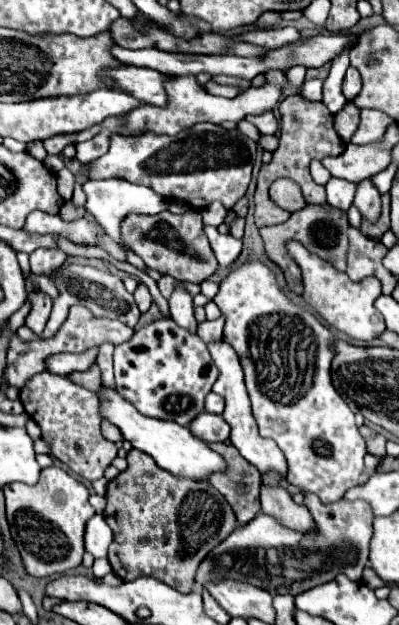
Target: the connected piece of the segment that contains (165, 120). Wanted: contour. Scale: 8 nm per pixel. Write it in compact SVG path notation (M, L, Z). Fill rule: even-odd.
M267 70L265 72L265 84L259 86L259 88L247 88L245 92L241 92L239 96L235 98L219 98L219 96L211 96L207 94L195 80L195 76L171 76L169 82L165 82L165 90L169 94L169 106L167 108L155 108L155 106L141 106L139 110L133 110L133 112L127 112L125 114L125 120L127 120L127 126L129 130L125 132L127 136L131 134L143 134L143 132L155 132L155 134L177 134L179 130L185 130L187 126L193 126L195 122L215 122L215 124L221 124L225 120L233 120L233 122L239 122L241 118L245 118L247 114L263 114L263 112L271 112L277 104L277 100L283 96L283 86L287 84L287 78L281 70Z

